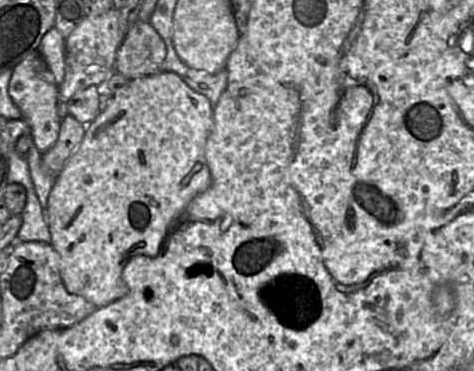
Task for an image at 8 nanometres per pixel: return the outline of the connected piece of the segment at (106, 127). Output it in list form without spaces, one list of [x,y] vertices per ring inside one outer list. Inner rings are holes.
[[[161,72],[130,80],[129,85],[120,93],[113,95],[106,109],[98,113],[86,126],[81,143],[55,177],[45,210],[51,245],[57,252],[61,279],[69,293],[82,296],[97,307],[105,307],[127,294],[128,287],[122,279],[122,271],[132,257],[137,255],[156,257],[159,254],[171,226],[180,218],[192,199],[205,192],[212,184],[211,171],[205,157],[205,146],[213,128],[213,107],[206,96],[190,88],[180,76],[173,72]]]

